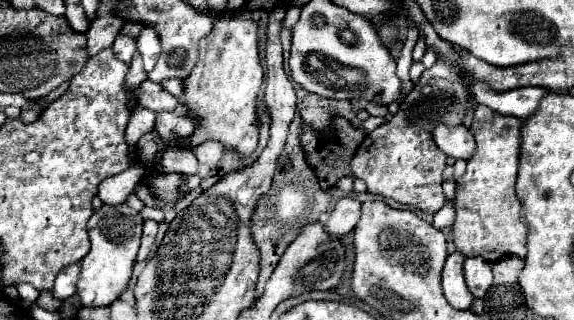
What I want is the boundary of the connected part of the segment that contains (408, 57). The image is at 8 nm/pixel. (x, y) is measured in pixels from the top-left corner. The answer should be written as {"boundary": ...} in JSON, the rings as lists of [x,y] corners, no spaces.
{"boundary":[[[411,20],[408,22],[407,39],[404,42],[399,58],[396,60],[396,73],[403,82],[403,94],[407,95],[413,88],[409,71],[412,65],[412,51],[418,39],[417,28]]]}

